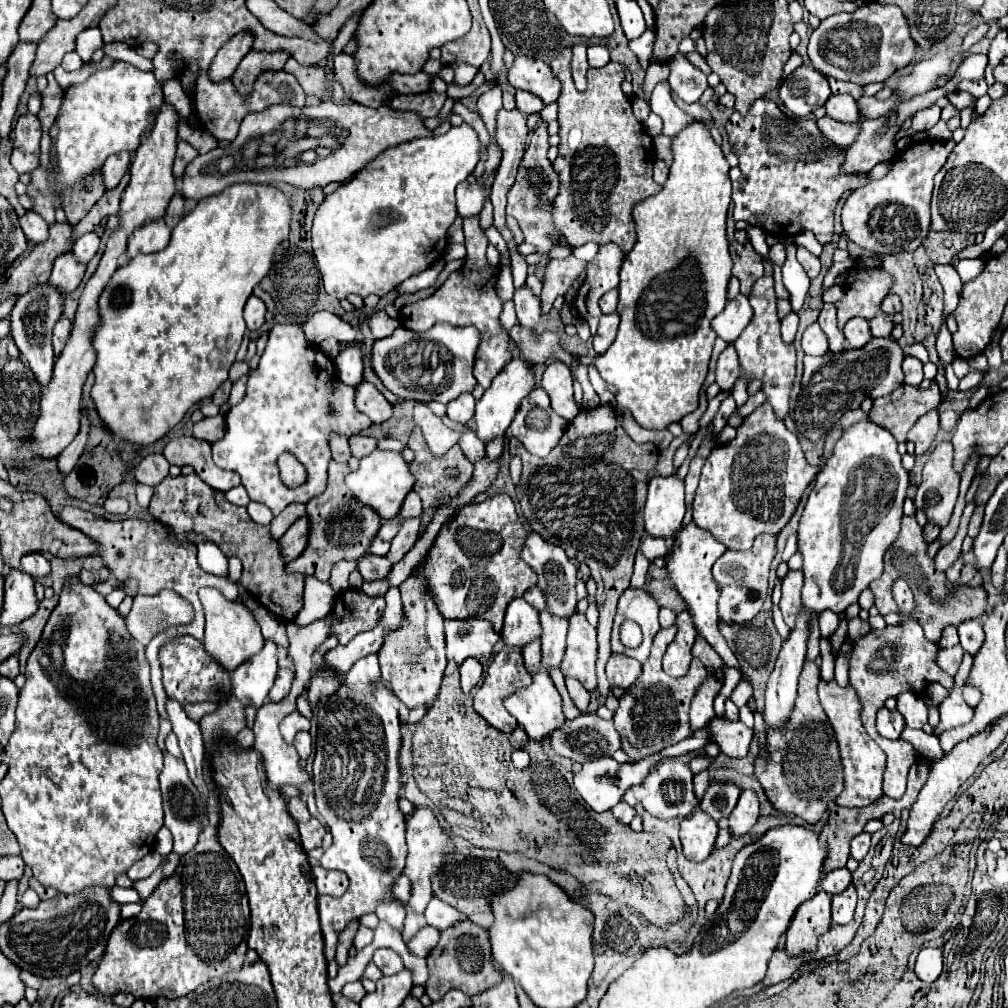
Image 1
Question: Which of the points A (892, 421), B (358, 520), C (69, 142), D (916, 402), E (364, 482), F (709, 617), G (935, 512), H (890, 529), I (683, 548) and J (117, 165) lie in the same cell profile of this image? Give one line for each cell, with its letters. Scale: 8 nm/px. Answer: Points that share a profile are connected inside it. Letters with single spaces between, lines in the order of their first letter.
A D
B
C
E
F I
G
H
J

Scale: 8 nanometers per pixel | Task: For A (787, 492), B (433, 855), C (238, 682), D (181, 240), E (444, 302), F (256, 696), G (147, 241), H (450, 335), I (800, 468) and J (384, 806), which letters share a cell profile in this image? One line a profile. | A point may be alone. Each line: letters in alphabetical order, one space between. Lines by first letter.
A I
B
C F
D
E
G
H
J

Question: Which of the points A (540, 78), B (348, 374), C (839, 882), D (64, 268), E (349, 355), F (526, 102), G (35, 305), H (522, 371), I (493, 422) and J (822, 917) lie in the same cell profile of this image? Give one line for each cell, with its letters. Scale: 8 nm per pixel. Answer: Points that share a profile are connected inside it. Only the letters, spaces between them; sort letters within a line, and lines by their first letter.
A
B E
C
D
F
G
H I
J

